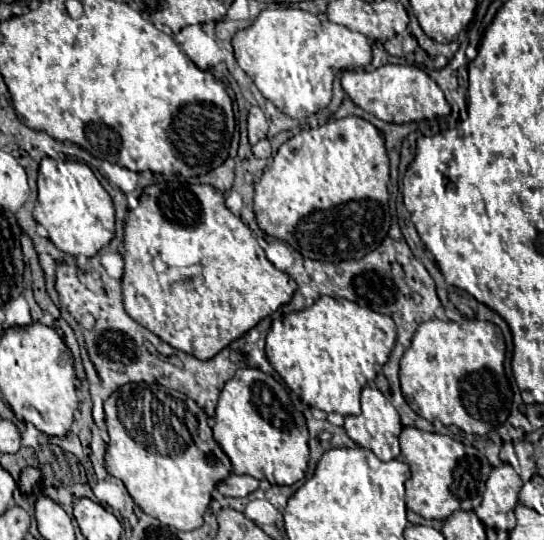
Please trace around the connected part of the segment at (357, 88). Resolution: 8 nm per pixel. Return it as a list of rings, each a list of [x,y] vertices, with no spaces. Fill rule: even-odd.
[[[383,65],[375,71],[345,71],[341,87],[363,111],[387,123],[411,123],[451,113],[451,105],[439,85],[425,71],[411,65]]]

